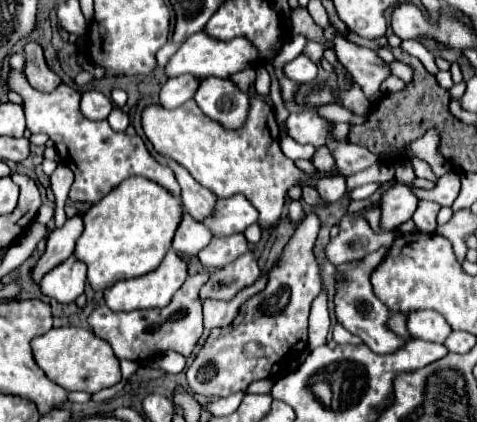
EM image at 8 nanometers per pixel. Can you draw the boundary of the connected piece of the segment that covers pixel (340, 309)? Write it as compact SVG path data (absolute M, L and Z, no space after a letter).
M379 248L373 254L367 254L361 260L353 260L353 262L345 262L339 264L335 268L335 318L337 322L347 328L351 334L363 338L363 342L375 352L375 354L391 354L397 348L403 346L403 338L395 336L393 332L389 332L385 328L385 320L389 318L389 310L385 308L385 304L381 300L375 298L375 292L371 290L371 272L381 264L381 260L385 258L387 248Z

